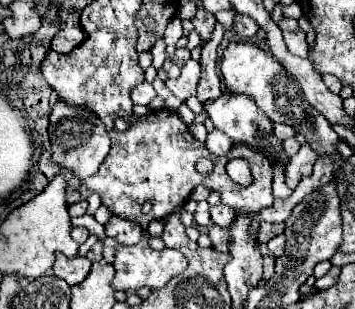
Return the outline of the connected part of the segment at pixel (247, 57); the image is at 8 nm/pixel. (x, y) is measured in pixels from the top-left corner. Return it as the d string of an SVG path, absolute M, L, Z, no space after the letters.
M230 42L224 48L220 70L222 70L224 82L230 92L238 92L238 94L246 94L246 96L254 98L258 108L262 112L266 112L266 116L272 122L282 122L282 124L294 126L296 132L306 136L308 144L320 156L328 154L328 152L338 156L338 152L334 150L334 142L338 142L338 136L336 136L332 124L304 100L304 94L300 92L300 84L296 84L296 80L292 80L292 76L288 76L288 72L284 72L284 68L280 68L280 62L274 60L274 56L266 54L256 44L250 44L250 42Z

